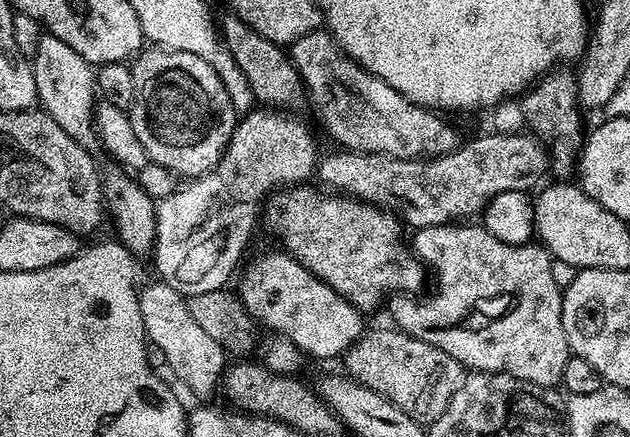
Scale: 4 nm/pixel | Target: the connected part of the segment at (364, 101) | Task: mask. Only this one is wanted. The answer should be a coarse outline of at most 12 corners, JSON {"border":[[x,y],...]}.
{"border":[[328,30],[288,48],[342,148],[434,159],[462,136]]}

